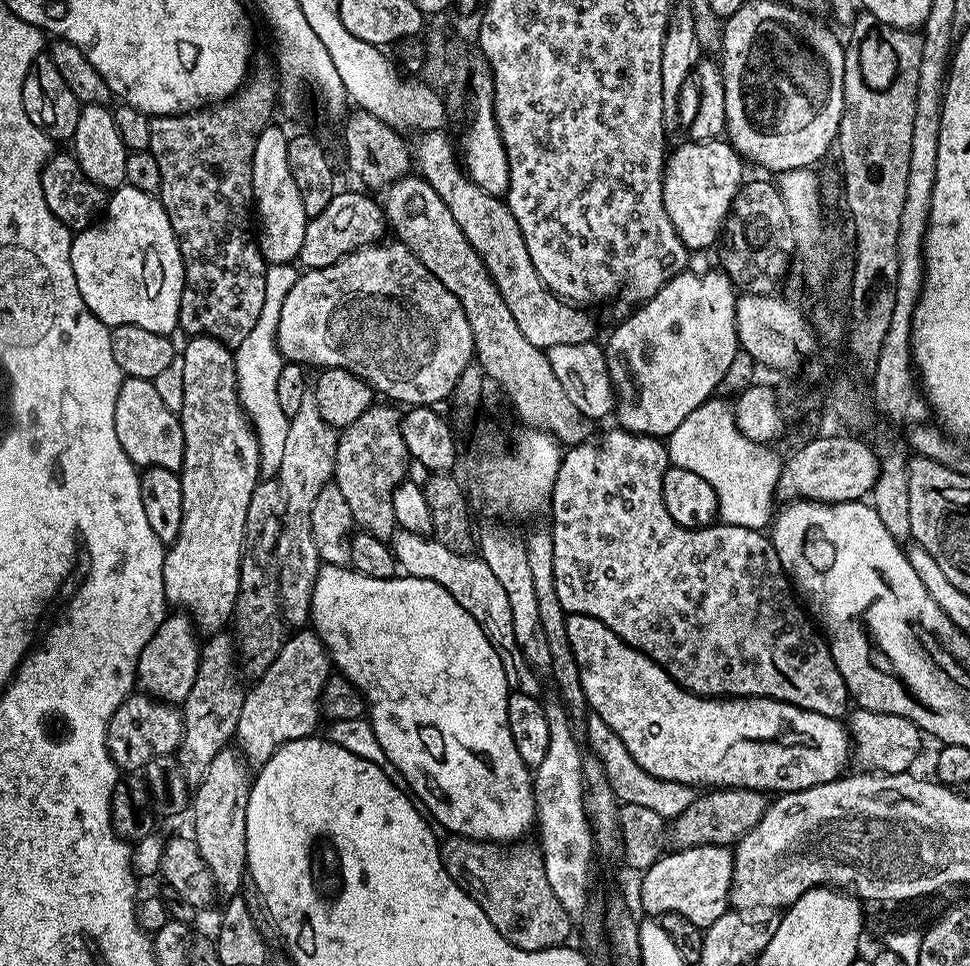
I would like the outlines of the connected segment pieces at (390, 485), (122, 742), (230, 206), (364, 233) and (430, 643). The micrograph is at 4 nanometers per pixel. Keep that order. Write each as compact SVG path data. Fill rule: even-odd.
M370 407L358 422L339 433L334 473L334 482L350 505L353 521L385 542L391 541L398 528L392 501L396 489L409 475L410 465L406 442L400 433L402 416L399 411L395 412L395 407L392 408Z
M133 694L114 710L106 730L106 746L117 769L124 774L139 773L156 756L170 756L184 737L184 717L179 707L163 703L154 696Z
M253 75L251 79L245 83L244 87L240 91L235 92L228 100L222 100L218 104L211 106L205 106L203 108L197 108L195 112L184 112L180 116L153 116L150 119L150 146L148 151L154 154L154 158L158 162L158 170L162 170L162 182L160 183L160 190L158 193L158 199L162 207L166 210L166 214L170 218L170 226L174 230L176 235L176 241L180 247L180 257L184 259L184 289L182 290L182 298L180 299L180 322L178 325L179 331L182 333L188 332L189 337L194 336L209 336L214 338L218 342L222 342L226 347L235 350L241 342L246 339L246 334L250 334L250 330L254 330L254 322L258 322L258 314L262 314L262 302L266 302L266 261L264 255L260 252L260 245L257 237L254 235L254 201L252 198L252 163L254 162L254 146L258 146L258 134L262 134L262 130L267 124L273 123L275 113L278 108L277 103L277 81L270 75L268 76L256 76Z
M337 191L330 206L326 206L322 214L309 219L306 234L302 238L302 250L298 257L299 263L304 263L305 269L330 266L354 249L377 243L383 237L380 236L386 232L383 208L375 199L371 200L370 197L363 196L368 194L360 192Z
M324 564L314 582L310 624L323 644L328 647L328 654L332 657L335 671L345 676L363 694L367 719L372 722L374 736L378 738L378 744L382 746L389 765L393 769L396 767L404 775L403 783L410 789L411 795L419 801L423 811L437 825L440 823L445 828L445 833L464 836L468 840L516 842L527 837L524 835L531 828L533 831L537 823L536 795L532 792L534 776L528 765L522 762L522 754L518 754L518 746L514 746L514 738L510 734L508 721L510 689L502 666L502 658L498 658L482 626L478 626L474 618L470 618L470 614L462 605L454 602L454 594L450 594L450 590L438 586L438 582L430 582L426 578L414 578L407 574L397 574L390 578L370 578L351 566L339 568L333 564Z

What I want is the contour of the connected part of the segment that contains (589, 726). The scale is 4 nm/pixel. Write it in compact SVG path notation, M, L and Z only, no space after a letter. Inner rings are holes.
M589 715L586 721L586 733L588 732L588 746L586 748L598 762L602 762L602 770L606 770L606 778L610 782L610 790L614 790L617 801L620 804L633 804L634 806L646 806L654 810L654 814L663 816L665 821L671 822L675 816L682 814L690 802L694 802L698 792L691 784L674 782L666 778L654 778L654 774L646 774L638 762L634 762L630 750L622 746L622 738L602 722L598 715Z

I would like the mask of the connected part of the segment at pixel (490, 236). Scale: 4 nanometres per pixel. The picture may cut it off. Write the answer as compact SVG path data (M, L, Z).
M444 130L425 132L414 144L414 164L419 175L423 176L434 190L438 190L438 198L450 206L450 214L454 214L454 222L466 234L470 246L484 260L492 280L498 286L506 306L510 306L510 314L514 314L514 322L518 322L518 330L526 334L534 346L548 349L550 346L589 342L597 335L598 326L590 326L590 322L576 320L574 314L558 308L560 297L554 295L542 282L538 270L534 270L534 262L530 262L530 250L526 250L524 235L520 233L518 222L501 197L492 196L482 190L458 163L458 152L452 149Z

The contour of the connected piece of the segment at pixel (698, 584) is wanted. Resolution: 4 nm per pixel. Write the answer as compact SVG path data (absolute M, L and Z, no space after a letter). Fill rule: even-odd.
M619 426L613 428L613 432L606 433L601 440L593 438L582 444L571 445L561 455L558 474L554 478L554 490L550 501L550 513L552 512L550 531L554 542L554 582L558 590L558 600L562 602L565 612L598 618L598 622L614 630L614 634L622 637L631 648L645 652L650 659L664 665L665 670L686 691L696 696L705 698L769 696L772 700L785 700L794 706L823 716L843 717L850 708L846 682L834 662L831 650L828 649L827 639L821 635L817 625L810 619L809 613L802 607L771 539L763 531L746 526L730 526L723 522L716 522L707 528L684 528L678 522L674 522L662 498L658 468L656 472L655 466L652 465L664 466L669 463L665 441L654 436L639 436L637 432L625 432Z

